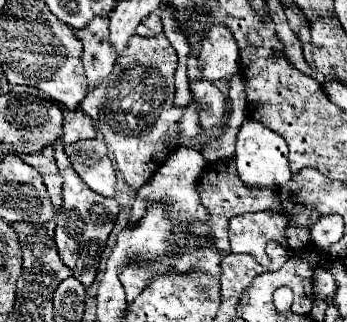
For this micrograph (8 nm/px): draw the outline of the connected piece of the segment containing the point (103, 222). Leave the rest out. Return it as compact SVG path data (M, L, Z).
M57 140L57 144L53 144L53 150L55 150L59 174L63 176L63 206L59 208L57 218L55 218L55 222L57 222L55 244L57 244L61 260L71 268L73 276L77 276L89 288L91 282L95 280L95 274L99 268L99 258L101 258L107 238L115 226L119 208L113 198L105 198L105 196L93 192L81 180L81 176L77 176L77 172L73 172L73 166L69 164L69 158L63 152L61 140Z

